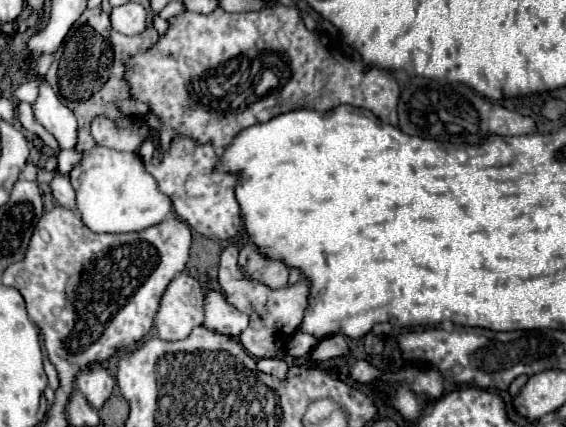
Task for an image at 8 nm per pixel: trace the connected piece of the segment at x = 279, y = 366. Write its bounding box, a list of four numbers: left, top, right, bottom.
[258,357,288,379]

